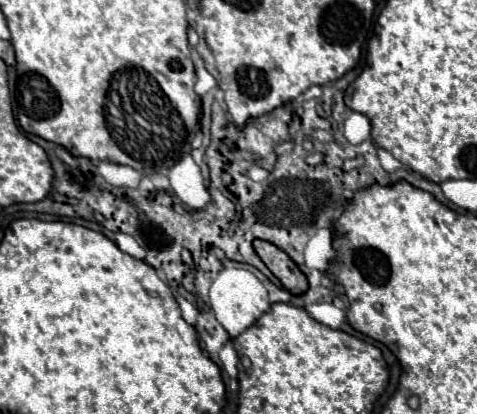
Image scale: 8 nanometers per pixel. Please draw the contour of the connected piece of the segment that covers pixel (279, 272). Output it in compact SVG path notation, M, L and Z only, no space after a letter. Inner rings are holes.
M255 239L253 247L255 247L257 255L261 257L261 261L271 269L271 273L275 277L279 277L279 281L283 283L283 287L287 291L297 295L307 289L305 275L297 269L297 265L289 259L289 255L285 251L279 251L279 247L275 247L273 243L267 243L263 239Z

